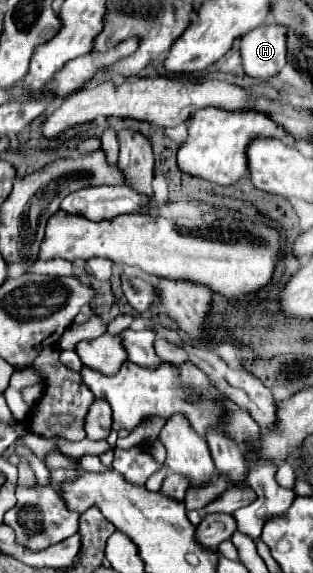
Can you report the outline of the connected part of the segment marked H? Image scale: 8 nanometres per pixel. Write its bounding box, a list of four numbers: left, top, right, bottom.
[240,25,286,79]

